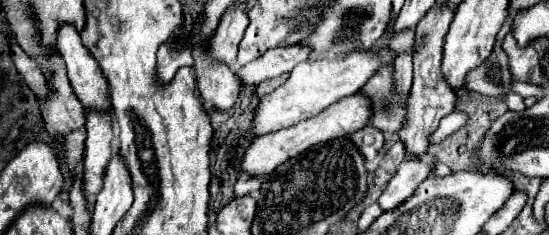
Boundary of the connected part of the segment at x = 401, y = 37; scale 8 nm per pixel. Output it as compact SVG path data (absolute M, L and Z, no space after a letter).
M394 18L388 20L388 26L386 26L386 44L396 50L396 52L402 52L404 48L410 46L410 42L414 42L414 30L392 30L392 24L394 24Z

